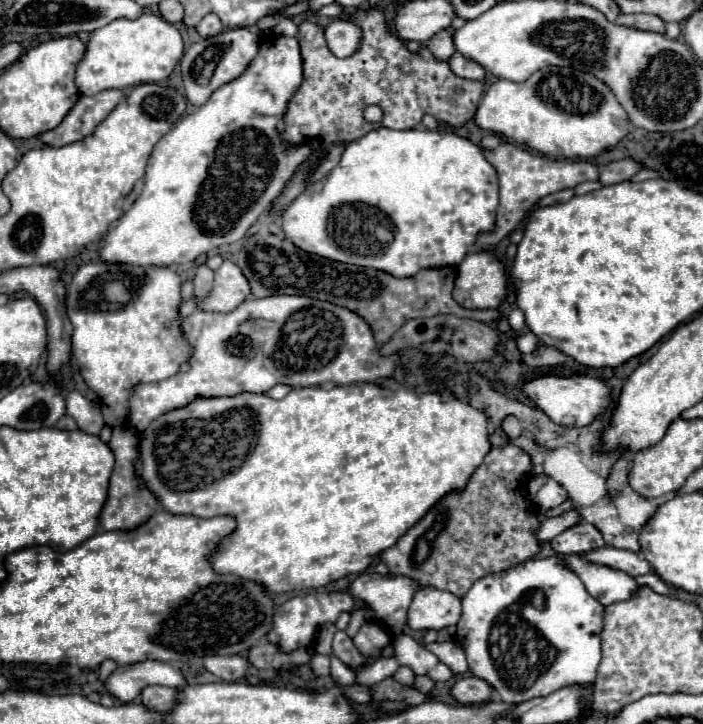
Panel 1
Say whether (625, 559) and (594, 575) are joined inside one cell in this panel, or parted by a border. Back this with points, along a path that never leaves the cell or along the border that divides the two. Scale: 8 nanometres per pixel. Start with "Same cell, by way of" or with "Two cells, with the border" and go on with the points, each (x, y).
Two cells, with the border (583, 555), (583, 558), (588, 559), (590, 563), (621, 570), (621, 572), (634, 577)

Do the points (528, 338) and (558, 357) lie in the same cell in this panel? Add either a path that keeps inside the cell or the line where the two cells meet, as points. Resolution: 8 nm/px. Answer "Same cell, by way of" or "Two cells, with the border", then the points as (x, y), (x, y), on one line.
Two cells, with the border (523, 354), (530, 354), (531, 352), (534, 352), (541, 344)

